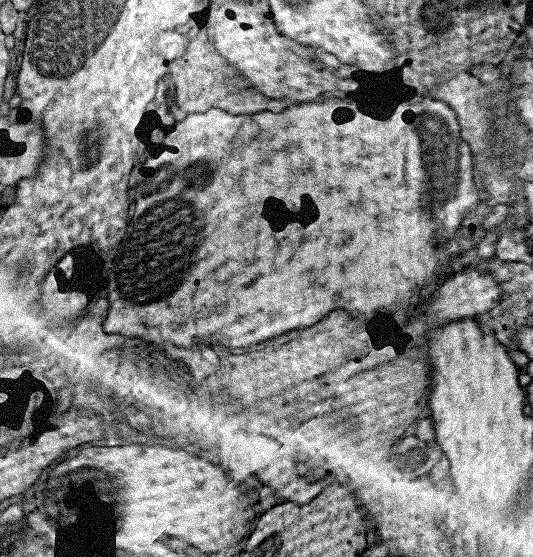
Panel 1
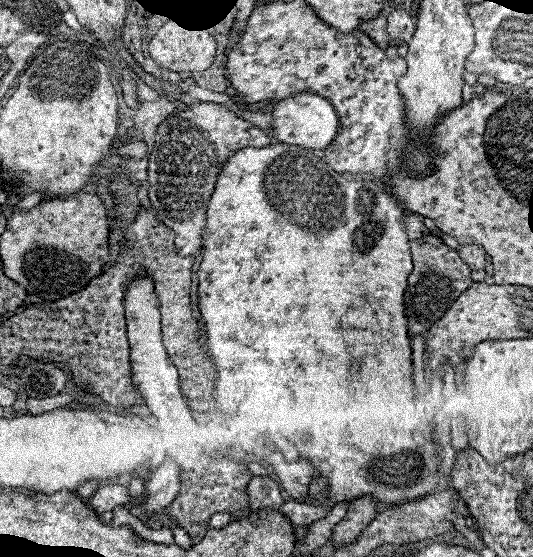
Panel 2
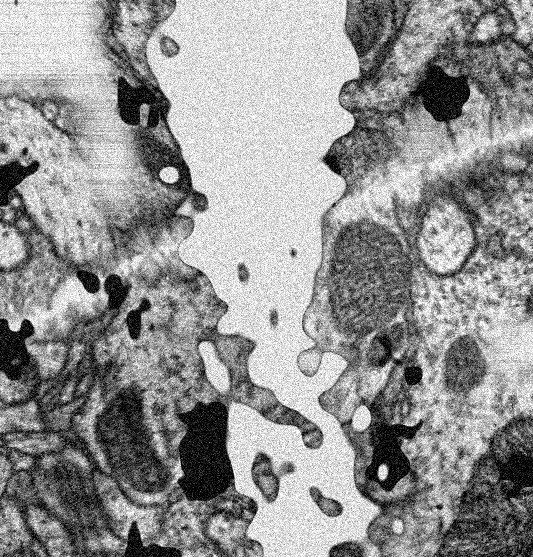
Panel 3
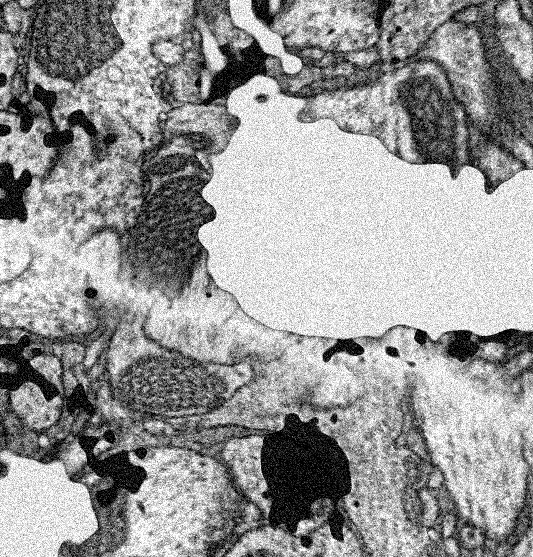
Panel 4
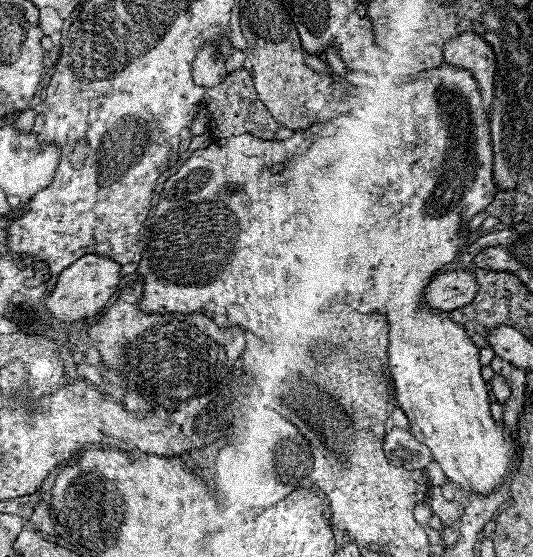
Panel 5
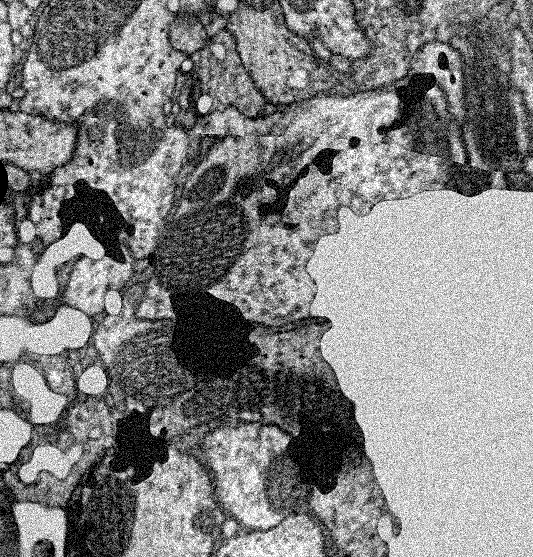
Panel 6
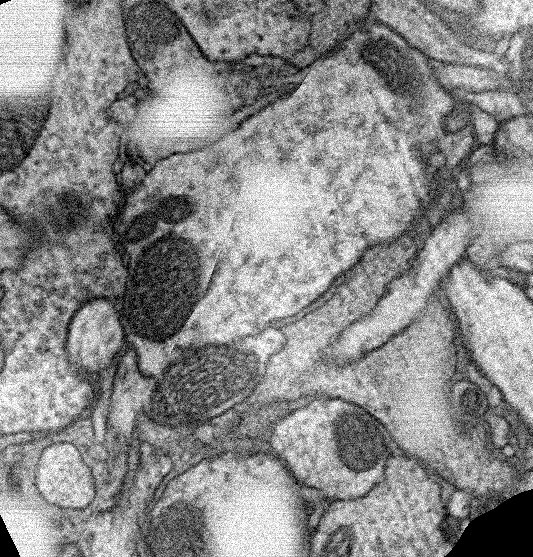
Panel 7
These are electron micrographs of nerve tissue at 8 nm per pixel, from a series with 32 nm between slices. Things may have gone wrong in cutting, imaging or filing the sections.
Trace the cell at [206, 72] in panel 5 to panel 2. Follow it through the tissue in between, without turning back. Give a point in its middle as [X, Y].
[473, 256]

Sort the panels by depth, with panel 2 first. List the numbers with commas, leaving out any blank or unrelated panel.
2, 7, 4, 1, 3, 6, 5

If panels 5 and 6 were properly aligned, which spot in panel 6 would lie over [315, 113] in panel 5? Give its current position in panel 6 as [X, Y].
[296, 91]

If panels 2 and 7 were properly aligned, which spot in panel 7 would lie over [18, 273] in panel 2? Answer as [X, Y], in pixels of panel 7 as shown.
[376, 470]

